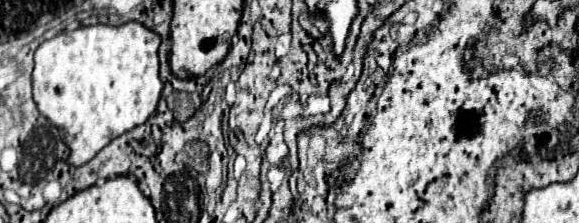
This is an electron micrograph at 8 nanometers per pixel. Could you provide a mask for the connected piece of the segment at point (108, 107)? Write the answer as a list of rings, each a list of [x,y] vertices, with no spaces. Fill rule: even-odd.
[[[127,22],[121,26],[81,26],[73,32],[61,32],[55,38],[39,44],[35,50],[35,68],[31,74],[33,100],[37,110],[61,130],[63,140],[69,146],[69,164],[81,166],[89,162],[113,138],[143,124],[155,112],[163,90],[157,58],[159,44],[159,34],[145,30],[145,26],[139,22]]]

